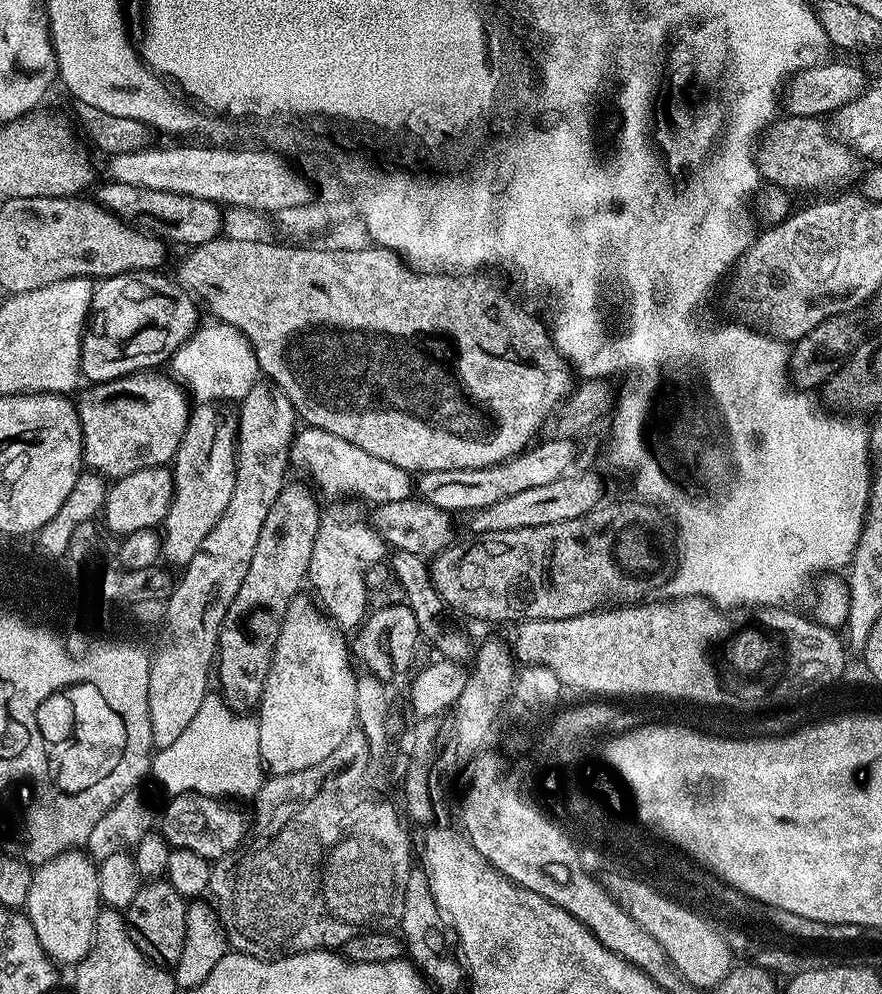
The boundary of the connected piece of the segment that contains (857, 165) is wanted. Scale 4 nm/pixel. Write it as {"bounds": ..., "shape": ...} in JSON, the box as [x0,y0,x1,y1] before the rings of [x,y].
{"bounds":[756,114,865,194],"shape":[[[789,114],[784,118],[777,119],[768,127],[756,149],[756,165],[769,185],[783,188],[789,194],[832,194],[861,179],[865,161],[835,135],[829,125],[827,128],[823,119]]]}

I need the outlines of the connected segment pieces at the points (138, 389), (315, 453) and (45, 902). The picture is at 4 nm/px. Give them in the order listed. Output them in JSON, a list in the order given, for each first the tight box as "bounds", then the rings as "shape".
[{"bounds":[78,370,190,478],"shape":[[[137,370],[131,376],[97,384],[89,387],[89,392],[79,393],[78,411],[84,443],[84,464],[91,471],[105,478],[119,478],[134,474],[134,470],[158,468],[176,459],[176,451],[188,425],[190,396],[175,379],[167,376],[167,380],[158,373],[156,370]]]},{"bounds":[291,426,374,502],"shape":[[[304,426],[292,438],[291,467],[301,468],[309,476],[307,479],[311,487],[321,497],[355,498],[357,501],[367,502],[368,460],[373,459],[374,454],[366,454],[366,450],[354,446],[354,442],[346,442],[346,438],[338,438],[338,434],[330,434],[330,430]]]},{"bounds":[26,851,101,966],"shape":[[[83,851],[60,852],[33,871],[26,915],[28,921],[34,926],[34,934],[38,934],[38,942],[42,942],[42,950],[46,950],[46,954],[57,965],[75,966],[86,958],[92,945],[92,939],[96,937],[96,919],[101,907],[98,868]]]}]

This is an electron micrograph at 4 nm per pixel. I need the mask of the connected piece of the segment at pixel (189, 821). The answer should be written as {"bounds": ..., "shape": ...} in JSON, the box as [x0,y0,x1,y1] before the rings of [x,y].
{"bounds":[158,792,250,862],"shape":[[[192,792],[173,796],[168,802],[164,812],[162,808],[162,815],[158,820],[158,831],[172,848],[194,850],[194,854],[202,854],[202,858],[215,862],[241,847],[249,835],[250,820],[235,808],[235,803]]]}

